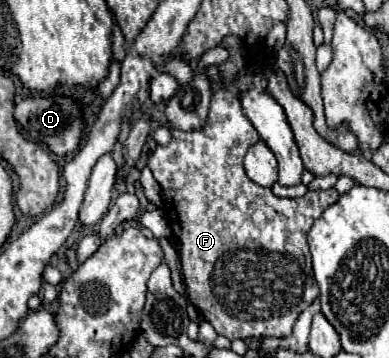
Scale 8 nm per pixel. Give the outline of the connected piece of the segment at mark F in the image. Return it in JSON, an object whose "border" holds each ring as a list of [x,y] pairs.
{"border":[[[218,89],[212,93],[210,115],[200,131],[184,133],[174,127],[170,127],[170,131],[172,141],[154,149],[148,157],[148,167],[162,187],[170,227],[174,227],[174,221],[178,223],[180,271],[190,303],[212,323],[218,335],[230,341],[246,337],[288,337],[298,315],[318,297],[306,235],[322,211],[338,201],[338,191],[308,191],[298,199],[282,199],[270,189],[250,181],[242,161],[250,145],[260,141],[260,135],[242,113],[242,105],[234,91]]]}

